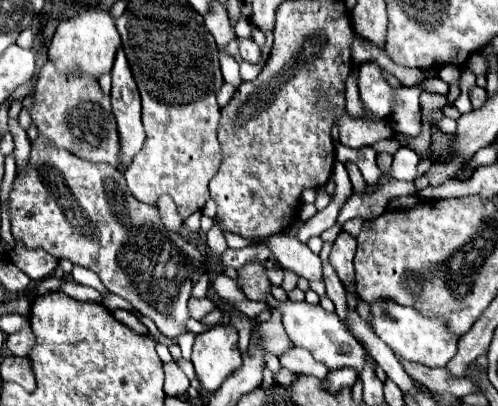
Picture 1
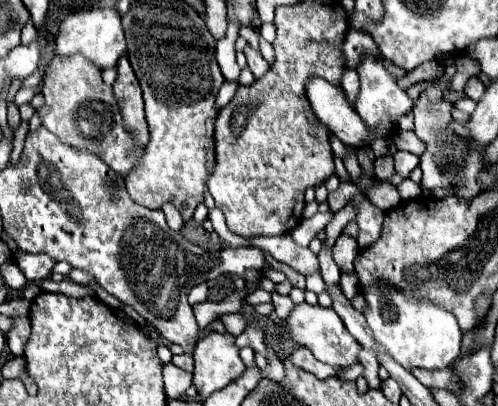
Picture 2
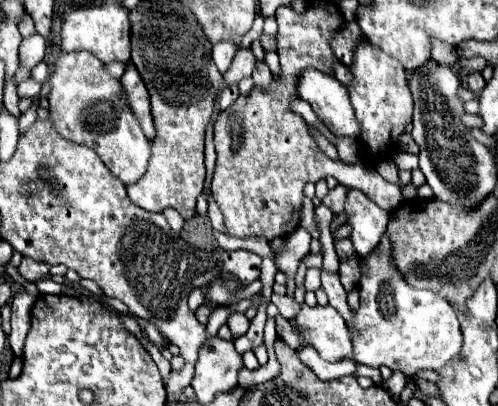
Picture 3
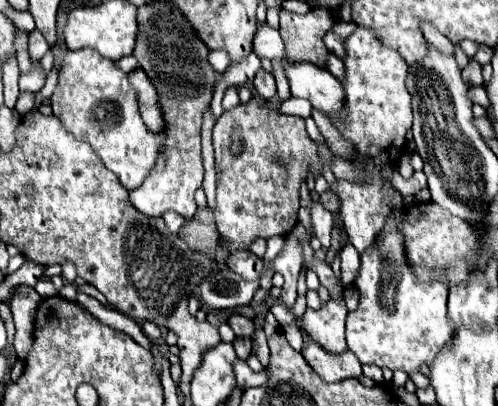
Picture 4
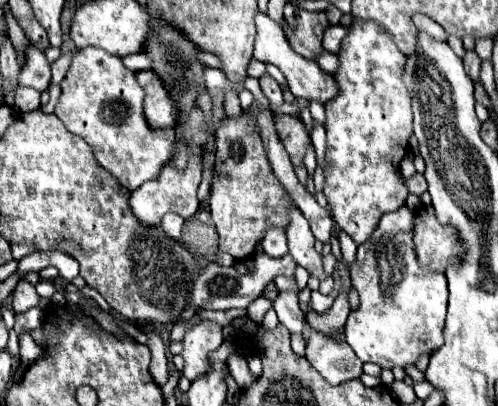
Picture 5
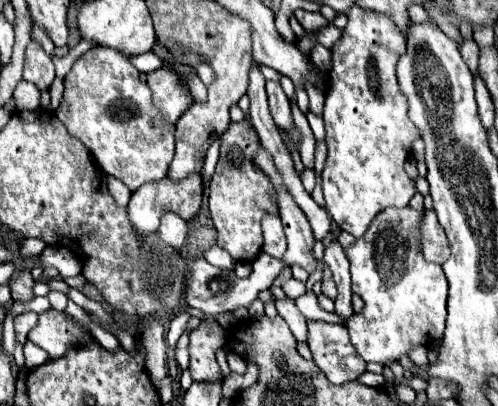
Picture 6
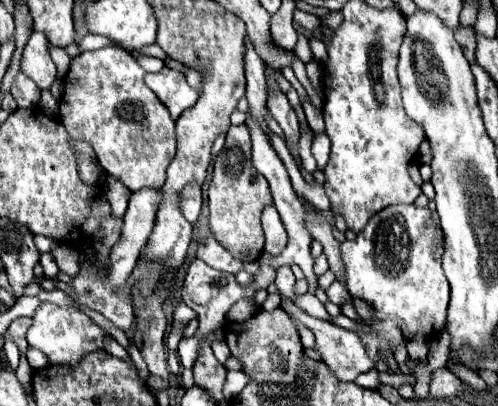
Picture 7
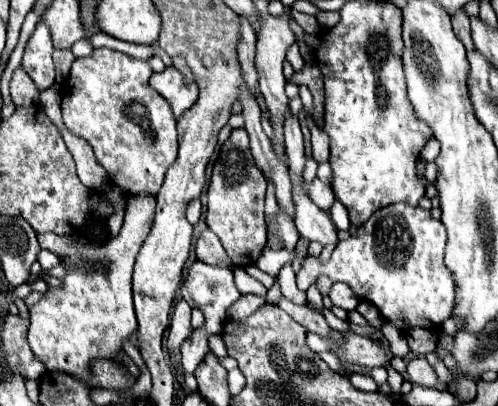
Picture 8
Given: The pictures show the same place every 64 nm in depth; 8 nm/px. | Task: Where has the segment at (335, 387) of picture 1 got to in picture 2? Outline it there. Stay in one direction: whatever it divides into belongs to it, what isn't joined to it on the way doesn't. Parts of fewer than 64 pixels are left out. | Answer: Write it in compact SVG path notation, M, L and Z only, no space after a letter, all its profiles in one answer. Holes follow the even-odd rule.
M354 364L354 366L348 366L348 368L344 368L344 370L338 370L338 372L336 372L336 378L354 382L358 376L362 376L362 372L364 372L362 364Z

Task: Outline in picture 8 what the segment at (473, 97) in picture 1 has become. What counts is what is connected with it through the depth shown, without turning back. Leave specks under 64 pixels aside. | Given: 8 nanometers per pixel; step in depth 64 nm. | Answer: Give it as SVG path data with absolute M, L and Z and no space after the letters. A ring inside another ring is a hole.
M460 10L456 16L452 16L452 26L454 26L454 34L462 40L462 44L466 46L466 52L470 52L474 48L472 44L472 36L470 36L470 20L468 16Z

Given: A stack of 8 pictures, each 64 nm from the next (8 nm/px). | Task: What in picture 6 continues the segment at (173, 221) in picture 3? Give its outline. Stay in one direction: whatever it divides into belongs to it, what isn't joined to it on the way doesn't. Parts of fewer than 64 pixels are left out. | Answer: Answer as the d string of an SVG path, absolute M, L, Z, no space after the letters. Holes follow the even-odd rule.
M164 212L160 228L158 228L158 236L166 244L172 244L180 252L182 246L184 246L184 242L186 242L186 234L188 234L186 220L182 220L180 216L176 216L174 212Z

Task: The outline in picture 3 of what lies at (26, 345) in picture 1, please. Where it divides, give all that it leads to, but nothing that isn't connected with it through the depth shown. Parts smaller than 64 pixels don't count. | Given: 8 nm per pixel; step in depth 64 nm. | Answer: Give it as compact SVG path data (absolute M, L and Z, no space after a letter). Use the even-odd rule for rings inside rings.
M24 290L12 298L12 330L10 330L8 342L10 342L14 356L18 356L18 358L22 358L24 340L30 330L30 310L32 310L34 302L36 302L36 298L26 294Z

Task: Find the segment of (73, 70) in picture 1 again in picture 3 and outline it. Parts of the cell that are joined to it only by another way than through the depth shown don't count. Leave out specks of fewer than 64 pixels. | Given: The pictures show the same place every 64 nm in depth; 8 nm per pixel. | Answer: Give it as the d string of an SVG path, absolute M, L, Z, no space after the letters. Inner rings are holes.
M104 4L98 8L78 8L64 16L62 32L60 32L60 48L62 52L86 50L94 54L100 62L128 62L130 60L130 24L128 10L120 4Z

